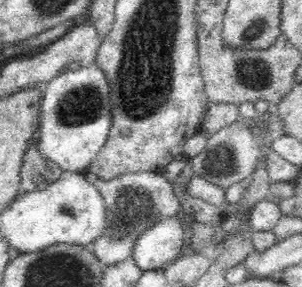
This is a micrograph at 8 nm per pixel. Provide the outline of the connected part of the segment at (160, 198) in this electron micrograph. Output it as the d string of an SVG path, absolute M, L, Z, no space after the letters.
M87 170L79 171L89 183L95 185L106 204L106 231L93 244L93 253L104 265L116 265L133 255L135 241L154 222L176 215L180 211L180 202L171 188L170 182L161 173L140 171L125 173L109 180L102 180Z

